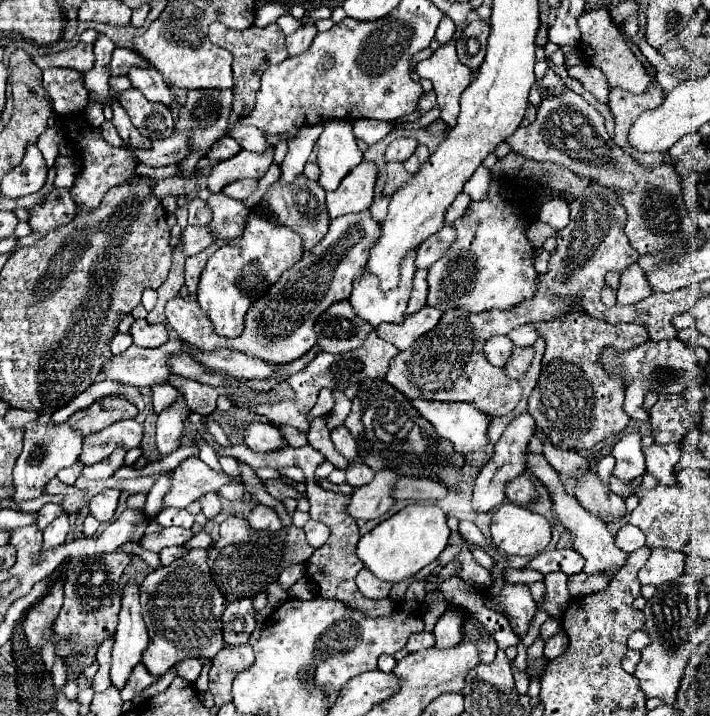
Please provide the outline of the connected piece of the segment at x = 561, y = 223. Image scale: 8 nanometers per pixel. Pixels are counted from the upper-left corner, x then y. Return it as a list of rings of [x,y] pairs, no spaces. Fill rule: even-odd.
[[[549,199],[541,205],[541,221],[553,229],[563,229],[569,223],[569,203],[563,199]]]

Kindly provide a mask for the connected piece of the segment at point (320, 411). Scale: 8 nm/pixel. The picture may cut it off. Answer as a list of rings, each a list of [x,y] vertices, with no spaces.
[[[321,389],[321,393],[319,393],[319,399],[317,399],[317,403],[315,403],[315,407],[309,411],[309,421],[313,421],[315,417],[321,417],[321,415],[327,415],[331,409],[333,409],[333,405],[335,405],[335,401],[333,401],[333,395],[331,395],[331,391],[329,389]]]

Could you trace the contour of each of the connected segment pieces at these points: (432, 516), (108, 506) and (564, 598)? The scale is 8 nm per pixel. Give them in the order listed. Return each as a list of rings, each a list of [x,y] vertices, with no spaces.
[[[413,503],[365,533],[357,543],[357,557],[377,579],[399,583],[433,563],[447,547],[449,533],[451,531],[447,527],[447,517],[437,505]]]
[[[103,489],[97,495],[91,497],[89,501],[89,513],[99,519],[99,521],[109,521],[117,509],[117,501],[119,501],[121,491],[117,489]]]
[[[549,573],[549,577],[545,577],[545,595],[541,601],[537,601],[537,609],[547,611],[551,617],[559,619],[563,617],[565,609],[571,603],[569,591],[567,591],[567,575],[565,573]]]

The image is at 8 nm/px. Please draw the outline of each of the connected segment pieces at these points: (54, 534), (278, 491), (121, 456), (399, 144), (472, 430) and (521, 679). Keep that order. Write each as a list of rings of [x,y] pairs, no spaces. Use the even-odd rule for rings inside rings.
[[[61,515],[53,523],[49,523],[43,529],[43,549],[53,549],[53,547],[65,543],[69,527],[71,527],[69,525],[69,515]]]
[[[267,479],[267,481],[263,481],[263,489],[265,489],[267,493],[271,493],[277,501],[285,501],[285,499],[289,499],[289,497],[295,499],[295,501],[301,501],[301,499],[307,497],[305,493],[297,493],[295,489],[283,485],[279,479]]]
[[[115,449],[105,461],[101,461],[101,463],[97,463],[97,465],[93,465],[93,467],[83,467],[83,475],[87,477],[87,479],[107,479],[107,477],[111,477],[119,467],[123,467],[125,465],[125,449]]]
[[[399,137],[397,141],[393,141],[389,147],[387,147],[387,153],[385,153],[385,161],[391,163],[391,161],[405,161],[413,155],[413,151],[417,149],[417,141],[415,139],[409,139],[409,137]]]
[[[413,399],[413,407],[437,429],[437,433],[445,439],[449,439],[457,453],[465,457],[465,461],[473,467],[473,471],[479,471],[485,463],[485,447],[489,445],[487,431],[491,427],[491,419],[487,413],[479,411],[471,403],[437,403],[437,401],[425,401],[425,399]]]
[[[513,667],[513,677],[515,677],[515,687],[521,695],[525,695],[528,692],[529,679],[527,678],[527,673],[525,671],[519,671]]]

